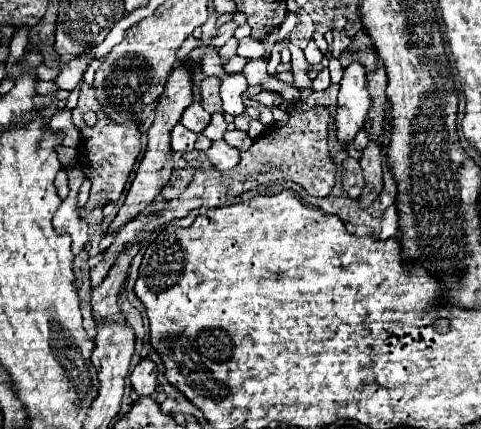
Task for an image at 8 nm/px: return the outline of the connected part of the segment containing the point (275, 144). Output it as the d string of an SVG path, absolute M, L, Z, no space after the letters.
M315 107L309 109L305 113L291 113L289 115L289 123L281 125L281 127L273 127L271 133L259 137L249 151L241 153L241 161L237 167L229 169L229 171L197 171L193 175L193 181L189 183L189 187L183 191L183 195L179 199L173 199L167 203L167 209L163 209L161 213L153 215L153 213L141 213L137 219L129 221L123 231L119 231L113 239L113 243L103 251L103 259L91 269L91 287L95 289L107 275L109 267L115 263L117 255L127 247L127 243L131 243L135 237L139 235L149 235L153 233L159 225L167 225L173 219L181 219L185 215L189 215L193 209L199 207L219 207L219 197L239 197L247 191L269 191L273 187L279 187L281 183L273 183L277 181L277 173L281 173L281 181L293 181L297 185L301 185L309 195L313 197L327 197L335 185L335 173L337 173L337 165L331 161L329 157L329 149L327 149L327 133L329 133L329 111L327 107Z

